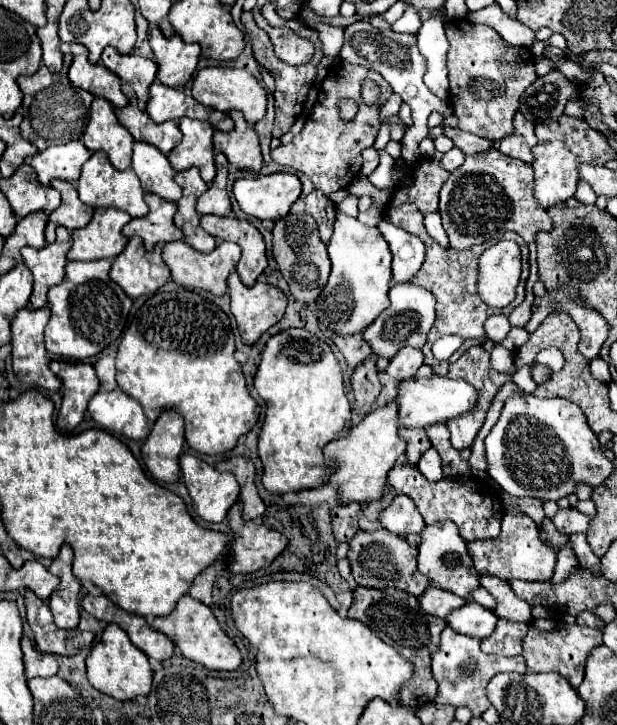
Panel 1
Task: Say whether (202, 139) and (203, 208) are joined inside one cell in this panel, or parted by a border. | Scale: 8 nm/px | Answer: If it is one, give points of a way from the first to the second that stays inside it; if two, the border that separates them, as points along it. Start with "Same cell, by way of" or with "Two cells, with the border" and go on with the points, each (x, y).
Two cells, with the border (209, 184), (212, 183), (214, 177), (216, 176), (216, 151)

